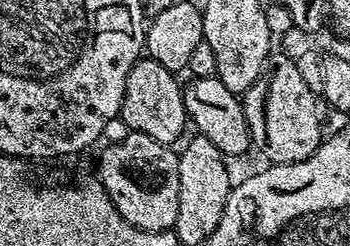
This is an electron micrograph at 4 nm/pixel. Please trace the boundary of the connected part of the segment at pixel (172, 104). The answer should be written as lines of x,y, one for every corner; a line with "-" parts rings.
155,59
138,60
127,74
125,97
121,103
120,123
125,123
126,129
142,132
155,138
160,144
176,145
176,140
182,139
181,131
187,128
185,103
181,97
182,85
177,84
177,79
174,73
168,72

